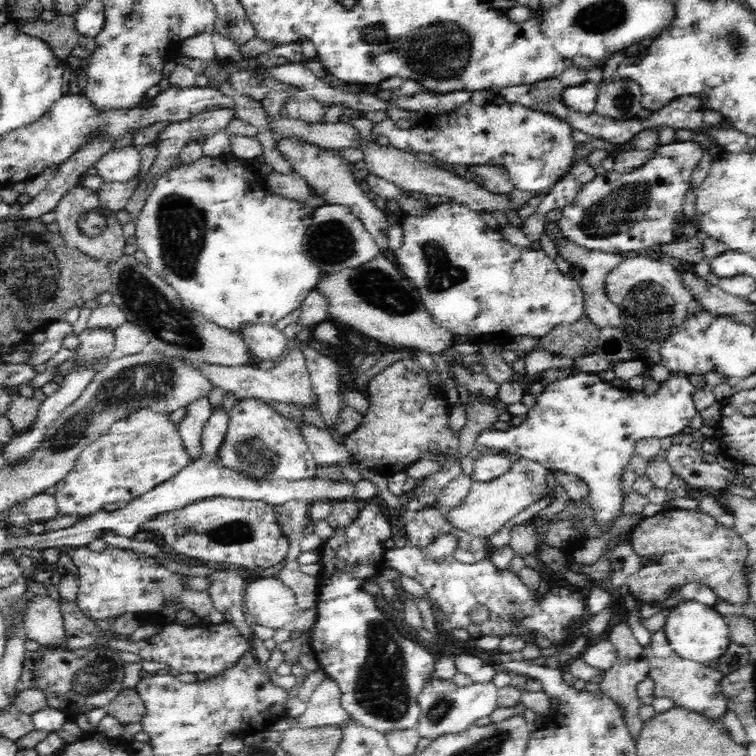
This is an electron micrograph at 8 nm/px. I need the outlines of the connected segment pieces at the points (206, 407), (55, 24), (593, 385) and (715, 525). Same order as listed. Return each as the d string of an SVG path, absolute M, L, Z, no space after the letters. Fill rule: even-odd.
M208 397L194 400L186 407L186 415L180 425L182 440L185 440L186 451L190 459L197 460L203 457L202 451L202 430L205 422L211 415L212 406Z
M55 14L51 22L17 22L18 30L44 40L54 54L66 61L74 48L78 47L81 35L75 28L75 18Z
M573 368L570 376L545 384L544 390L536 398L536 404L530 407L523 418L478 434L476 448L486 447L493 452L517 454L521 458L541 463L548 471L560 470L578 476L590 489L588 500L594 527L600 531L610 529L617 518L623 515L622 506L626 492L621 475L635 456L636 442L646 438L662 440L673 437L686 428L697 413L693 401L696 387L690 383L687 375L672 374L668 380L660 384L654 396L646 396L643 392L628 398L616 398L616 389L612 383L602 380L598 373L587 373Z
M665 509L650 518L642 518L628 533L628 543L636 555L648 558L646 565L629 576L625 584L630 589L633 600L641 601L642 604L662 604L664 600L671 597L673 589L696 582L712 589L719 601L738 604L738 606L748 602L749 581L753 576L753 570L748 576L746 572L748 545L734 528L722 526L708 514L697 510Z

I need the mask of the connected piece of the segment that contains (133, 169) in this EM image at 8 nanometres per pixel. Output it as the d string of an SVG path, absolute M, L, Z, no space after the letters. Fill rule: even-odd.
M134 145L110 149L94 164L97 175L108 182L123 182L140 170L140 151Z

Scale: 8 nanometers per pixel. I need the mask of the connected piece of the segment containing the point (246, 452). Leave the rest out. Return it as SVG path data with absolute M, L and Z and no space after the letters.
M257 398L238 399L228 411L229 423L222 442L219 466L230 468L255 480L305 480L315 478L317 462L298 425L280 415L266 401Z

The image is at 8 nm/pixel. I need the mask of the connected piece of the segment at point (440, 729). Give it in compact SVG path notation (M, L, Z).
M434 672L432 680L422 688L422 692L418 695L420 719L416 726L416 733L419 738L436 740L443 734L456 734L468 730L470 726L475 725L476 720L486 718L498 707L498 690L499 688L494 685L493 681L461 687L453 680L439 679Z

